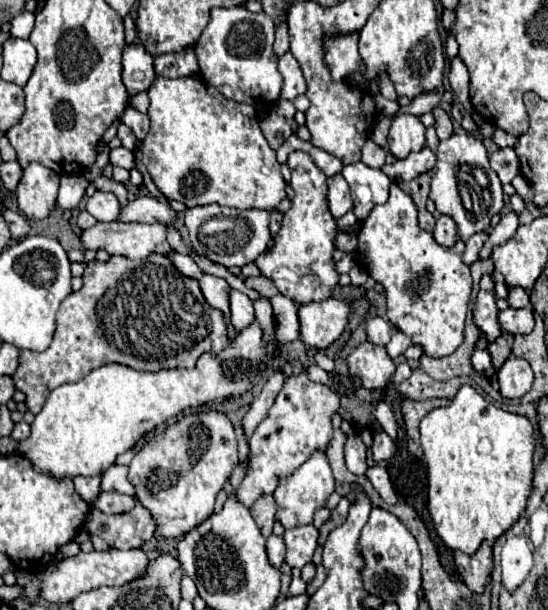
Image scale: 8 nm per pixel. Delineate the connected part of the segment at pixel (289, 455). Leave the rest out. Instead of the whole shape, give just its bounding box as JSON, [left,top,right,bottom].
[237,372,339,508]

